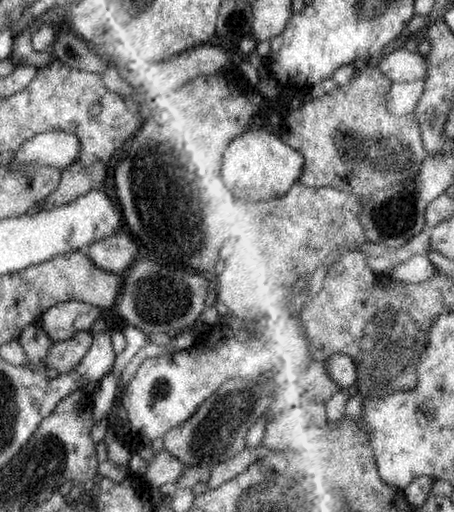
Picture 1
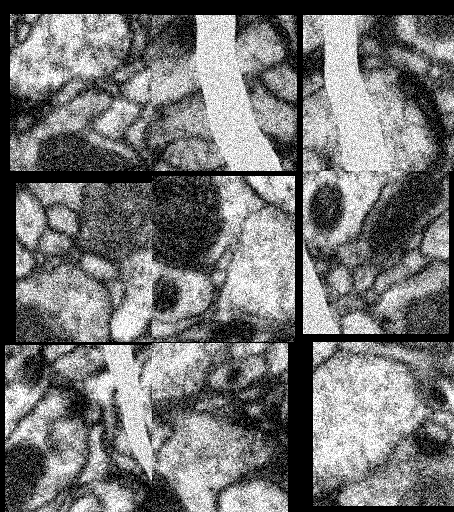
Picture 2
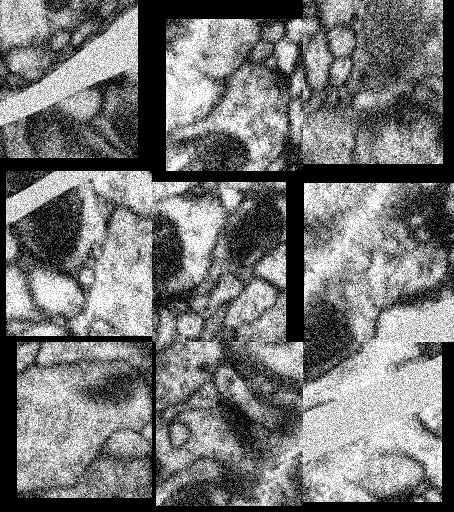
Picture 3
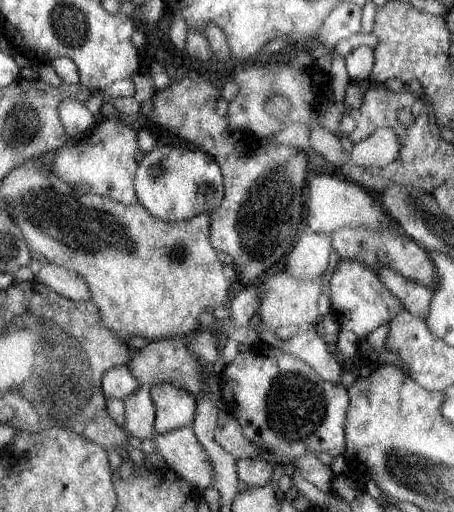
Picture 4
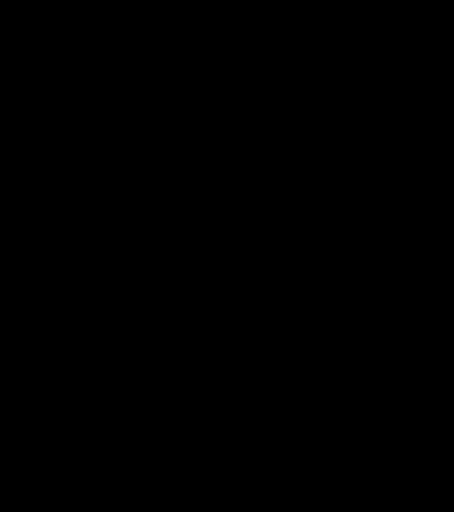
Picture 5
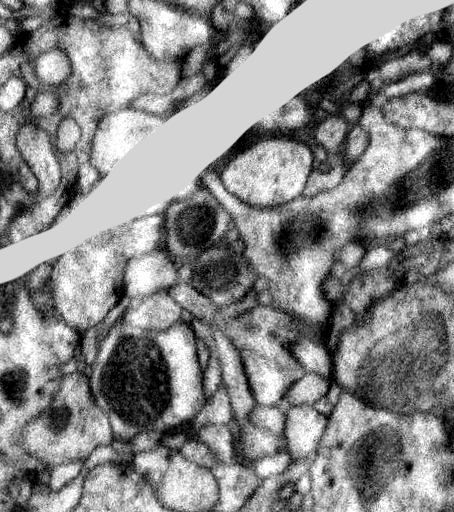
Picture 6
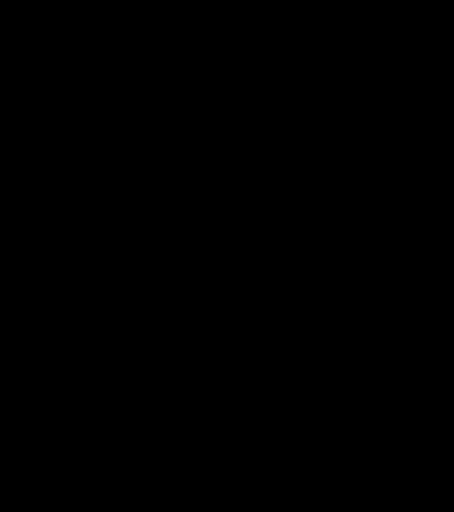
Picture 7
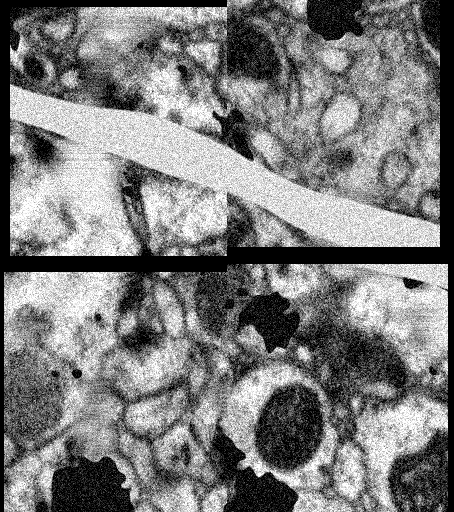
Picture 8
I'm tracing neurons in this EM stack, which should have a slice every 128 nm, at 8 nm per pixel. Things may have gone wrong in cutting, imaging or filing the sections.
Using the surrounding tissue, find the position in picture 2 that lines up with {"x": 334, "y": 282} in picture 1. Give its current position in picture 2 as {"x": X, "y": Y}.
{"x": 369, "y": 451}

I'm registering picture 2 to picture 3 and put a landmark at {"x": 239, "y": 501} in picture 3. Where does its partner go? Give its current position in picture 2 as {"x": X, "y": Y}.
{"x": 260, "y": 19}

